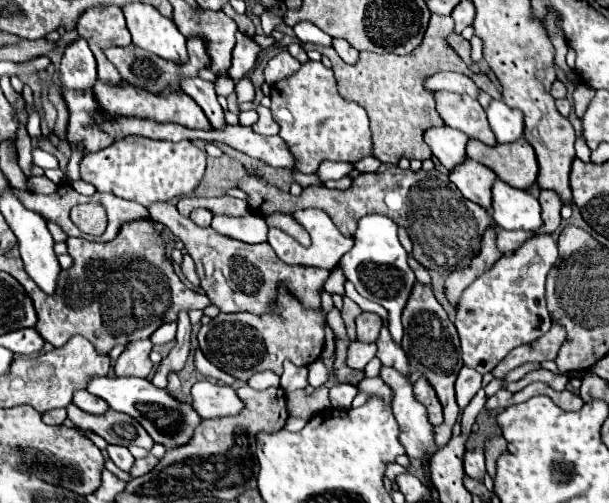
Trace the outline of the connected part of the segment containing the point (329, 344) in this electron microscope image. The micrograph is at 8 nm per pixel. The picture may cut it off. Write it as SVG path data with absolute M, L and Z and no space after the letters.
M326 325L324 331L326 331L326 343L324 343L324 351L322 351L322 355L320 355L322 361L324 361L324 359L330 359L330 357L334 355L334 351L336 351L336 337L334 337L332 327Z

